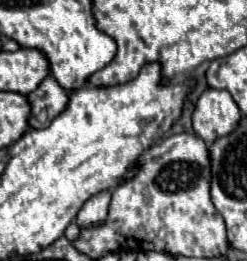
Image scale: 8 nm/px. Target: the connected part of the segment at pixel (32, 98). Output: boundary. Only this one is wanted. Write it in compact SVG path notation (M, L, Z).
M50 75L40 83L36 91L28 95L28 101L32 105L30 127L42 129L42 127L48 127L66 109L66 103L70 101L70 97L68 97L68 91L64 91L58 85L58 81Z

